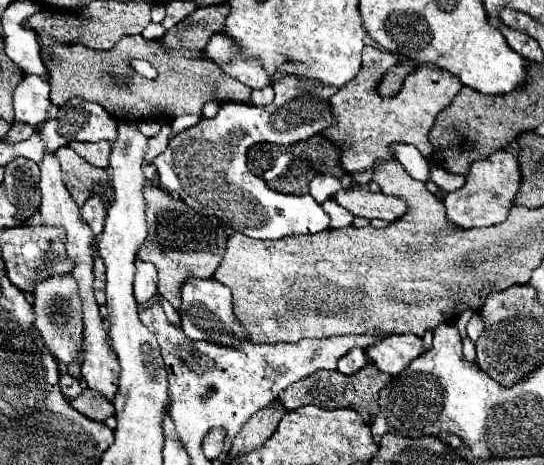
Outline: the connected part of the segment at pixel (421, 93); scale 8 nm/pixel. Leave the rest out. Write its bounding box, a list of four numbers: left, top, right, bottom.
[322,46,463,174]

